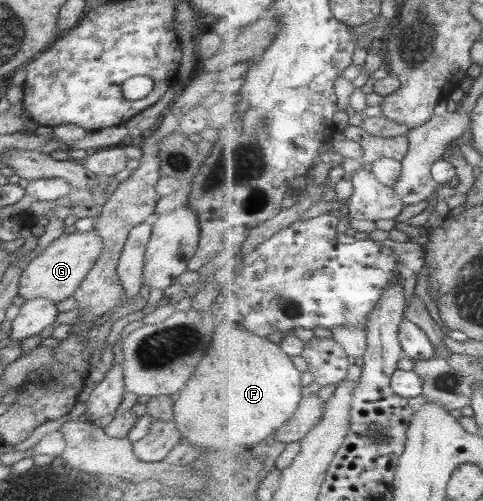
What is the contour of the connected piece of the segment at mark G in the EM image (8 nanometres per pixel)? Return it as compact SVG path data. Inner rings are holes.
M92 231L62 234L22 269L17 282L17 294L25 300L44 297L55 303L72 296L93 267L101 249L102 240Z

